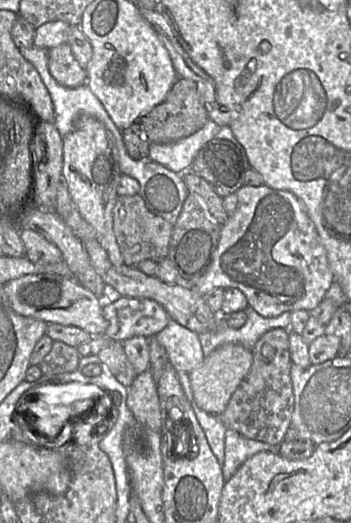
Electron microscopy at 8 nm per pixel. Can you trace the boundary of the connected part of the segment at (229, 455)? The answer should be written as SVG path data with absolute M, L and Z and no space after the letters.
M226 429L224 449L225 458L222 465L222 474L225 482L229 480L238 468L251 456L259 452L277 451L276 446L248 439L231 429Z

